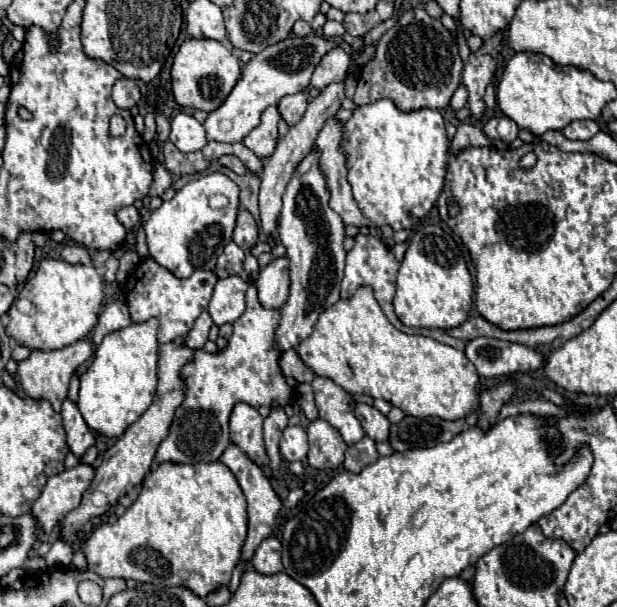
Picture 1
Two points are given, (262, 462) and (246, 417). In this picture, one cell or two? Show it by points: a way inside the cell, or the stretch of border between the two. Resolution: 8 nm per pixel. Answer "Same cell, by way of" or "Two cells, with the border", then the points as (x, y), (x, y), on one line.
Same cell, by way of (256, 432)

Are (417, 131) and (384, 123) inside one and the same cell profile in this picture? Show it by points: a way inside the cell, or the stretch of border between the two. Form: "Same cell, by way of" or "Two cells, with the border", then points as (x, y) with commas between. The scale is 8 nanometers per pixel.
Same cell, by way of (403, 122)

